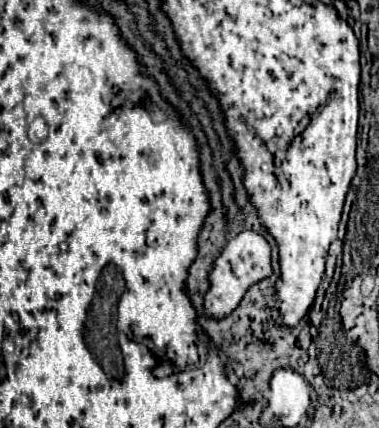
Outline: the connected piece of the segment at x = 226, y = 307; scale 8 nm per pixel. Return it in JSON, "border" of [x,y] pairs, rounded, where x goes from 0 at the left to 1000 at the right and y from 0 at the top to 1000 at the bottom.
{"border":[[[646,537],[636,547],[625,547],[583,589],[583,598],[573,603],[562,631],[557,631],[557,673],[541,687],[541,734],[557,743],[588,743],[604,729],[615,729],[625,720],[625,710],[636,706],[636,696],[646,692],[652,673],[710,650],[720,640],[720,621],[715,621],[715,575],[710,565],[668,542],[668,537]]]}

